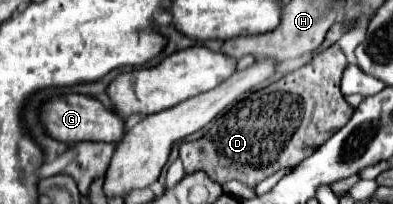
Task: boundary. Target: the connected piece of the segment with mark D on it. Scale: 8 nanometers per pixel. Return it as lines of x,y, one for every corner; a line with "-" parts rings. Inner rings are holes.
333,44
319,52
309,64
237,102
211,124
203,138
181,144
179,158
185,164
185,172
203,170
221,184
241,180
249,186
257,186
273,172
301,164
315,148
343,128
353,114
353,108
339,90
345,66
347,60
341,48

